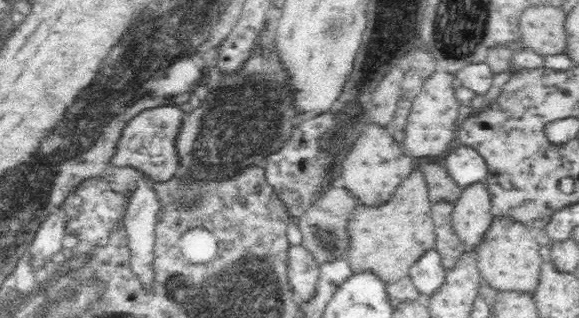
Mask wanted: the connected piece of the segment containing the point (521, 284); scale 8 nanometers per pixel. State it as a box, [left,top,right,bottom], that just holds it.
[476,217,544,294]

